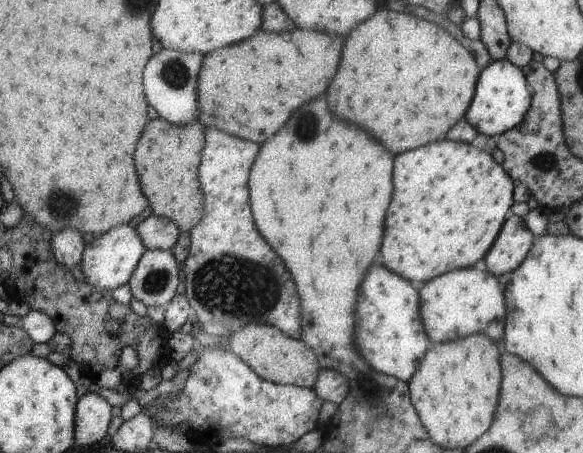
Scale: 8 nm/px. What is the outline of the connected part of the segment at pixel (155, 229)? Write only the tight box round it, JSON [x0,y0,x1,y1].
[135,215,179,251]

